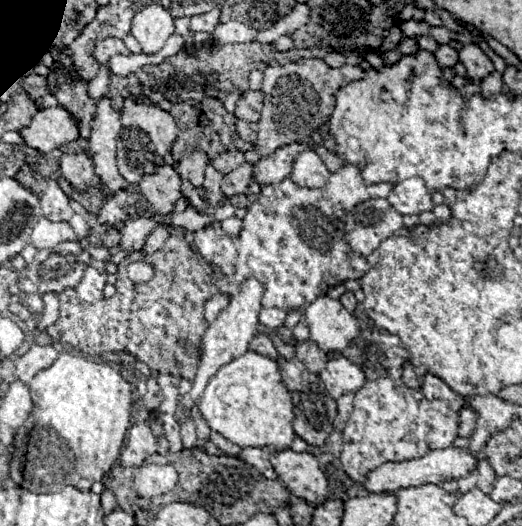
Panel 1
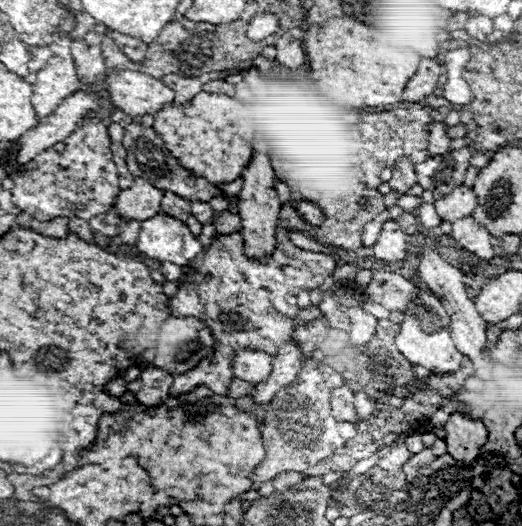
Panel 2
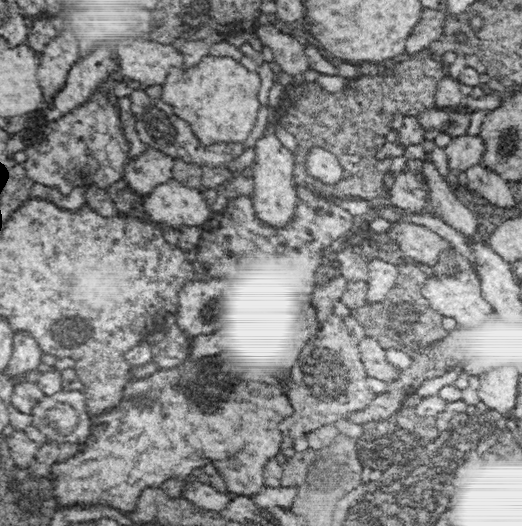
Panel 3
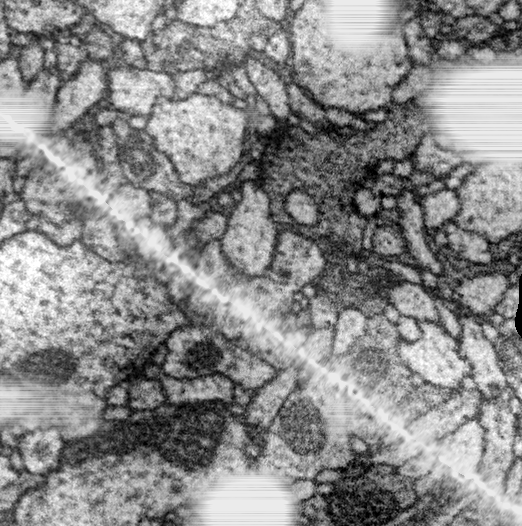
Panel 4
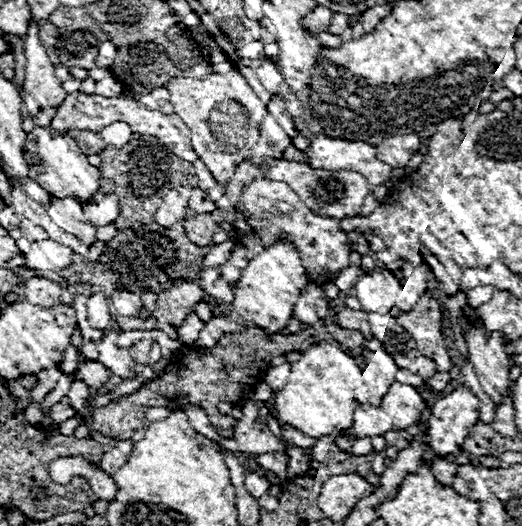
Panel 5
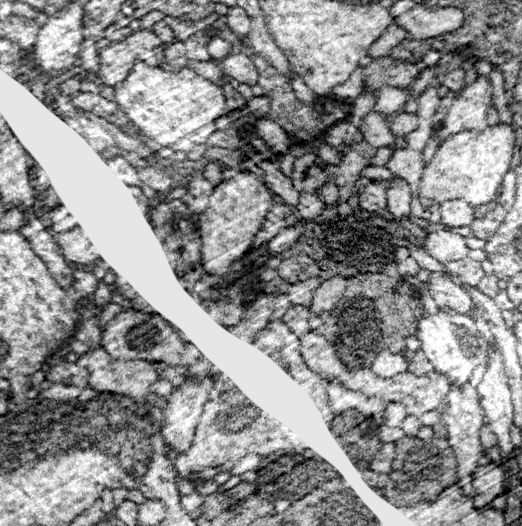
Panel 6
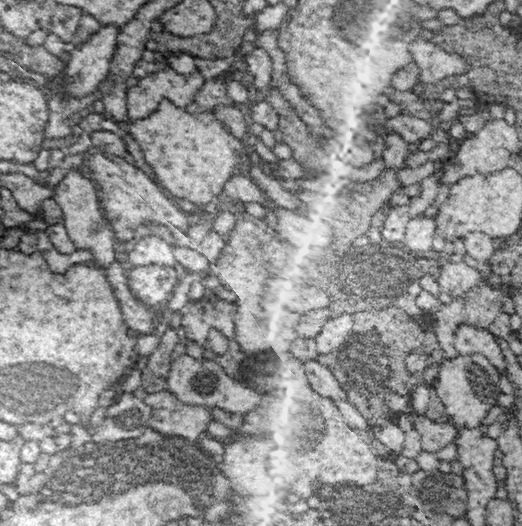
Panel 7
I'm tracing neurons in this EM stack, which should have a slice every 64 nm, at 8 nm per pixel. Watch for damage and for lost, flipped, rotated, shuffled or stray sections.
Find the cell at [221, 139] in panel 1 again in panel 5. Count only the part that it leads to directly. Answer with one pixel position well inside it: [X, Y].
[140, 173]

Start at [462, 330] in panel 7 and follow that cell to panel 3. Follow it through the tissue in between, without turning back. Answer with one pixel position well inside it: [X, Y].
[417, 241]

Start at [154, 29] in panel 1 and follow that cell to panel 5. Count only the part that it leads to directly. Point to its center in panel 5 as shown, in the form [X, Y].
[41, 92]

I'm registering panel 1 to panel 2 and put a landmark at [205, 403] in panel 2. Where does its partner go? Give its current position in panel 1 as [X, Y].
[372, 161]

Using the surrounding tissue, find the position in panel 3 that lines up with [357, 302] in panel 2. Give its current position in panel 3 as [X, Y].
[376, 251]

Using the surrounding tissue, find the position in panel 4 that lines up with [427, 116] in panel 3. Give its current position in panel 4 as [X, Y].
[409, 164]

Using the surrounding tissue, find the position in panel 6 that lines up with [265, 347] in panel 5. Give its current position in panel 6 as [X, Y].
[237, 150]

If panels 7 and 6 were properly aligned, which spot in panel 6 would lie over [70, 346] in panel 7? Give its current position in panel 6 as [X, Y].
[0, 313]

